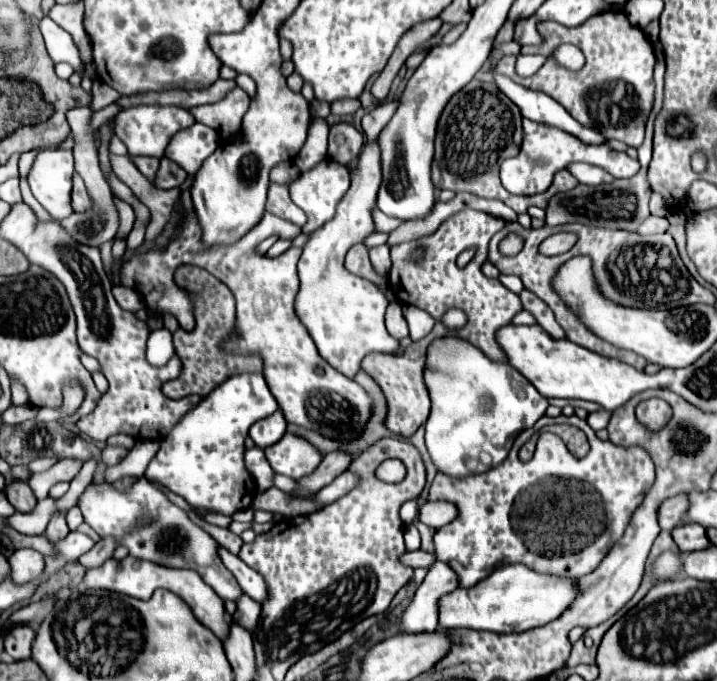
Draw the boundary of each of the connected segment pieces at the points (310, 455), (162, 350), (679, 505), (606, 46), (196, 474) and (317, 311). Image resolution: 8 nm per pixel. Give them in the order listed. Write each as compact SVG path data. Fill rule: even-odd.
M286 433L278 443L266 447L264 453L274 473L292 477L294 481L310 475L322 461L322 455L306 439L290 433Z
M158 327L158 329L150 331L148 349L146 349L146 359L148 359L152 365L164 365L172 355L174 355L172 333L170 333L166 327Z
M686 493L664 499L662 505L658 507L658 523L660 523L660 527L666 529L666 531L672 531L676 527L676 523L680 521L682 513L686 513L686 505L688 505Z
M606 11L606 13L594 15L578 27L564 27L560 23L554 23L554 21L542 21L542 25L538 25L538 33L544 37L542 45L522 47L522 53L540 53L540 55L548 57L548 61L538 69L538 73L534 73L532 77L520 77L516 73L516 55L504 57L498 63L498 71L508 75L512 81L516 81L524 87L530 87L534 91L544 91L546 95L556 99L564 109L568 109L570 115L576 121L580 121L586 127L592 127L592 129L600 131L606 139L618 139L618 141L624 141L630 147L640 147L642 141L644 141L646 121L648 121L648 115L650 115L652 105L654 105L654 79L652 79L652 73L654 73L654 65L656 65L656 55L652 51L650 41L646 39L646 35L640 29L632 27L622 11ZM560 43L572 43L572 45L580 47L580 51L586 57L586 65L580 71L568 71L568 69L556 65L556 61L552 59L552 51Z
M238 373L218 385L206 399L190 409L172 431L160 439L160 449L148 463L144 477L162 483L190 505L234 515L254 501L256 483L244 467L244 439L248 429L278 409L264 373Z
M374 141L374 143L364 145L364 149L356 161L354 169L352 169L352 185L350 185L346 197L342 197L342 201L338 205L338 213L334 215L332 221L328 221L326 225L322 225L320 229L316 229L314 233L308 235L308 241L304 245L306 251L302 251L302 257L298 263L300 291L296 295L296 305L294 305L296 315L302 321L302 325L308 329L310 337L314 339L318 353L346 377L354 377L360 371L360 363L368 353L372 353L372 351L392 353L398 349L398 341L392 339L384 327L384 313L388 307L388 297L384 295L384 291L380 287L376 287L372 281L352 275L344 269L346 251L356 243L364 243L364 239L376 231L372 211L376 209L376 197L378 197L380 183L382 183L382 159L380 159L380 145L378 145L378 141Z

